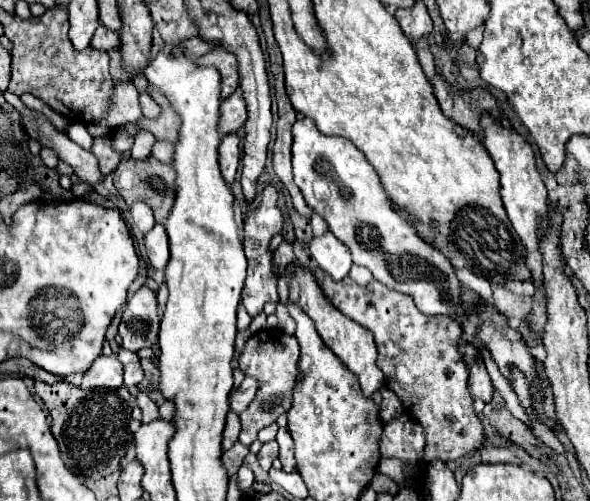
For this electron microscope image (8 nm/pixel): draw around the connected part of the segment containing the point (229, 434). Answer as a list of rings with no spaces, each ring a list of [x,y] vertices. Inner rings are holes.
[[[234,411],[228,413],[228,419],[226,419],[226,429],[224,429],[224,441],[222,441],[222,447],[224,451],[230,449],[236,441],[238,441],[238,435],[240,435],[240,419]]]

